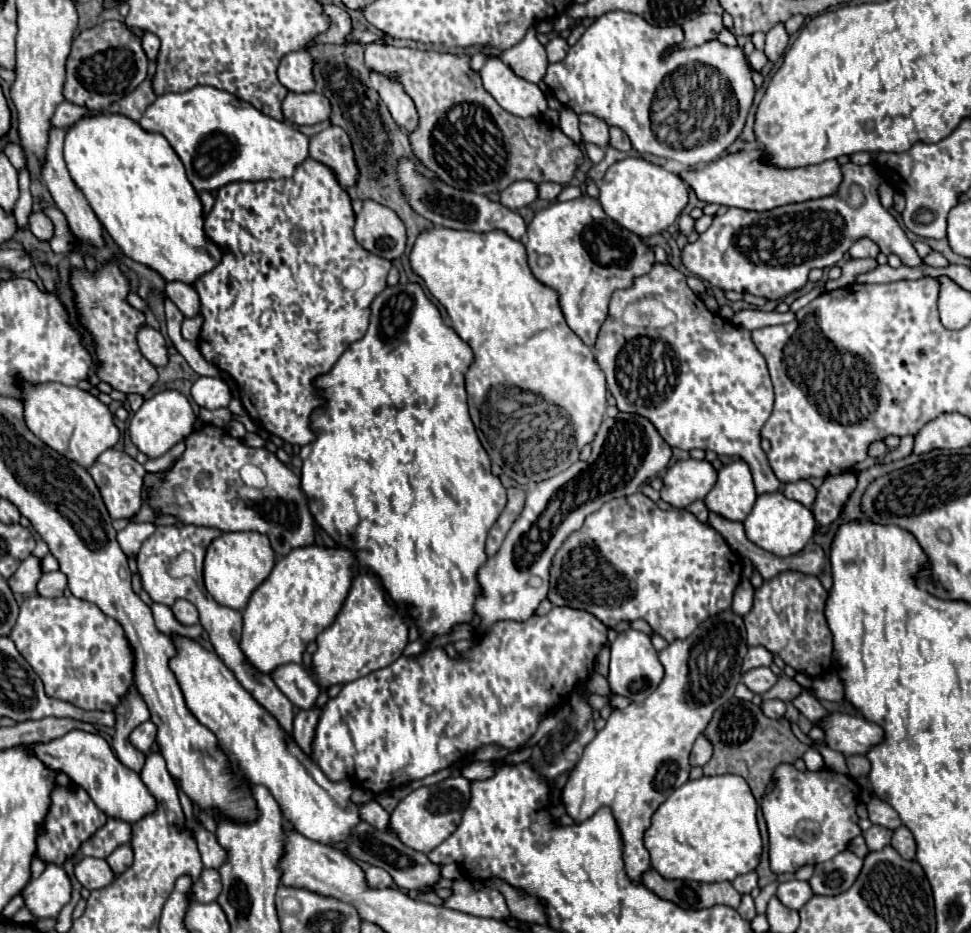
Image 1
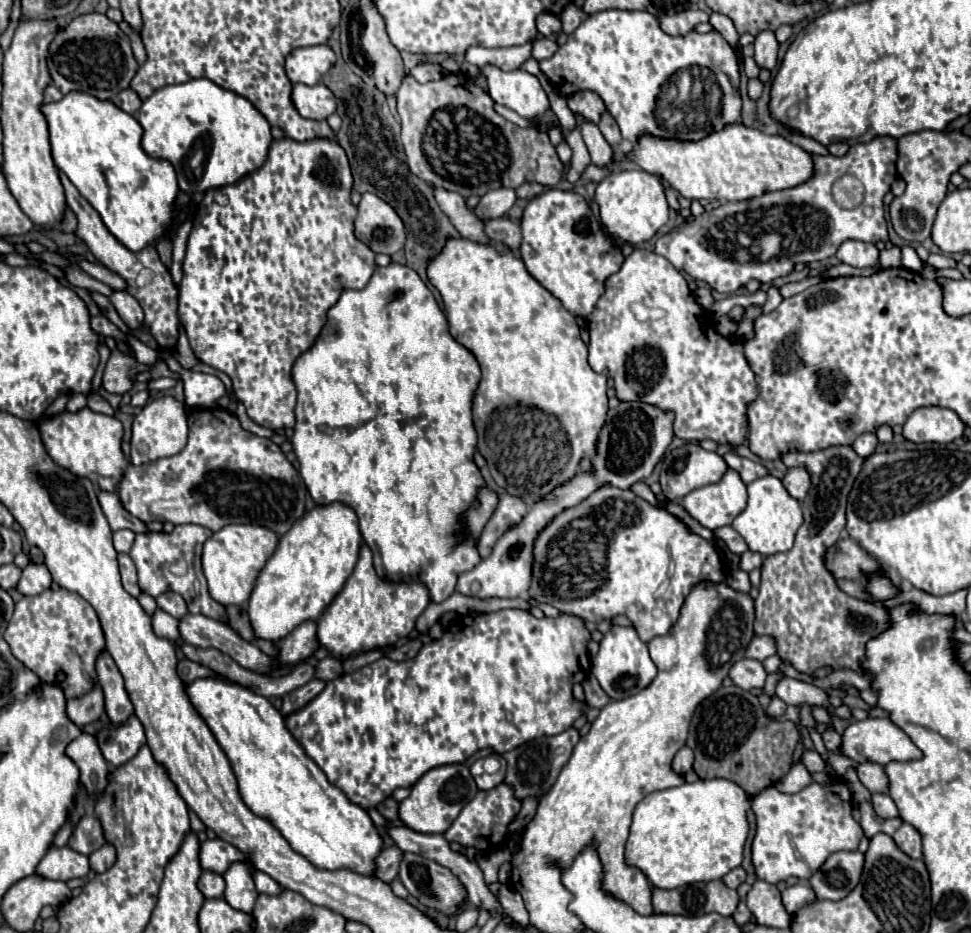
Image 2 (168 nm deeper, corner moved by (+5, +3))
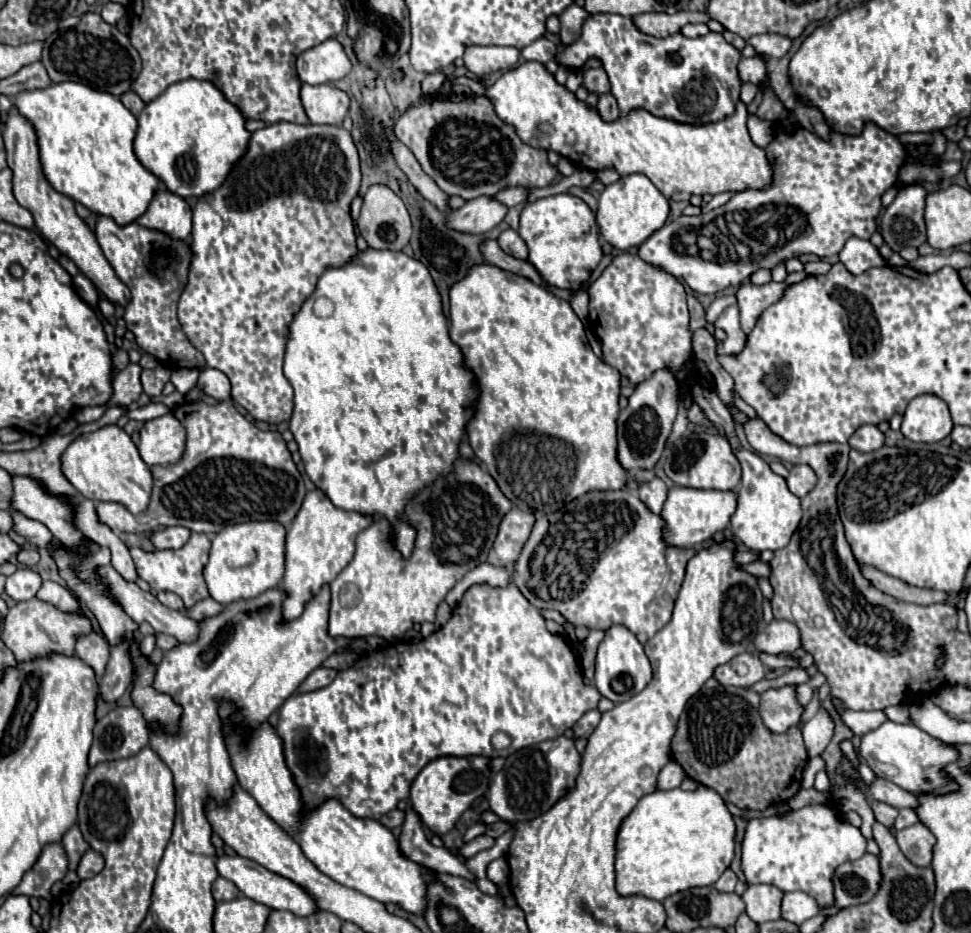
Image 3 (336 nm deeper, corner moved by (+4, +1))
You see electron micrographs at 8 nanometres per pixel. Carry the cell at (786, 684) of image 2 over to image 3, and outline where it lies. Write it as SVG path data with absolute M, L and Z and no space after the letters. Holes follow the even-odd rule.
M833 697L833 707L837 709L837 713L841 715L843 723L855 733L855 735L863 735L871 729L877 729L883 721L887 721L883 711L851 711L843 705L841 699Z

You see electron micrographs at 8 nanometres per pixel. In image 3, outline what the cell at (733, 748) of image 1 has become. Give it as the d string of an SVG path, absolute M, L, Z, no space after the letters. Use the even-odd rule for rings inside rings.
M717 685L717 687L705 687L701 689L693 699L689 699L681 719L679 719L679 725L677 725L677 735L673 737L673 759L677 763L683 765L687 777L715 789L725 801L741 807L741 809L767 809L769 805L773 803L779 803L779 801L789 801L801 787L801 773L803 773L803 767L807 765L807 751L805 751L805 745L803 745L803 737L801 737L801 727L789 727L785 733L773 733L769 731L765 725L763 725L763 719L759 715L759 693L751 691L751 689L741 689L741 687L723 687L723 685Z

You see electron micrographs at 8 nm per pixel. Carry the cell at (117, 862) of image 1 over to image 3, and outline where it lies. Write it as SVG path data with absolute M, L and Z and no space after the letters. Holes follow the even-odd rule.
M89 849L89 851L85 851L85 855L83 855L81 861L79 861L77 875L79 875L81 879L91 879L91 877L97 875L103 867L105 867L103 855L97 853L97 851L93 851L93 849Z

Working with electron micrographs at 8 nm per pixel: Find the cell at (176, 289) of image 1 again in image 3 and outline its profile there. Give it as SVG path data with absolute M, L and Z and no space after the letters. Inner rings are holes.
M161 187L149 205L149 211L137 219L137 223L167 233L173 239L187 241L191 235L191 207L183 197Z

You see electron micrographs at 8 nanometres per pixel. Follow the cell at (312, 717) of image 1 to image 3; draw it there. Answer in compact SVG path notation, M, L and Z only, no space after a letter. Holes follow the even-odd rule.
M319 667L319 669L315 669L301 685L299 685L299 689L297 689L297 693L305 693L305 691L317 691L317 689L321 689L321 687L327 687L333 679L335 679L335 675L337 675L337 671L333 671L333 669L323 669L323 667Z

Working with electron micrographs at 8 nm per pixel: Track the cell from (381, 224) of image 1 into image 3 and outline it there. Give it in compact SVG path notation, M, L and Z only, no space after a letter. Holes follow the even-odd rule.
M373 185L365 193L357 227L359 227L361 237L369 243L371 249L401 251L409 243L409 237L411 237L411 219L405 205L401 203L401 199L397 199L397 195L393 195L393 191L389 191L389 187L381 187L381 185Z

